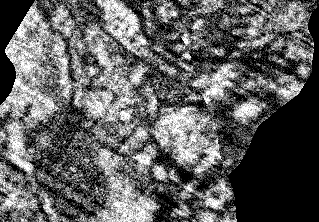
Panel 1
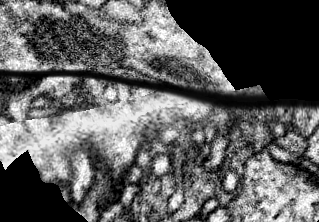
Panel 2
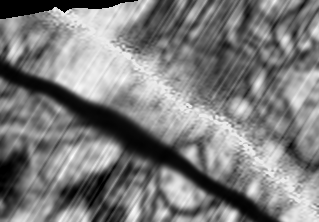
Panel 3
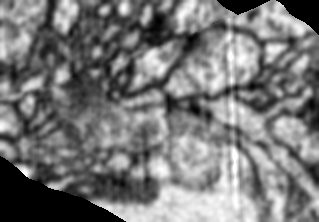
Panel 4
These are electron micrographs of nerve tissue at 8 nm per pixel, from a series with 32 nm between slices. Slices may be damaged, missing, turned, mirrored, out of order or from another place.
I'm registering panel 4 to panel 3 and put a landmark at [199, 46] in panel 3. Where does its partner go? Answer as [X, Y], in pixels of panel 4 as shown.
[76, 141]

